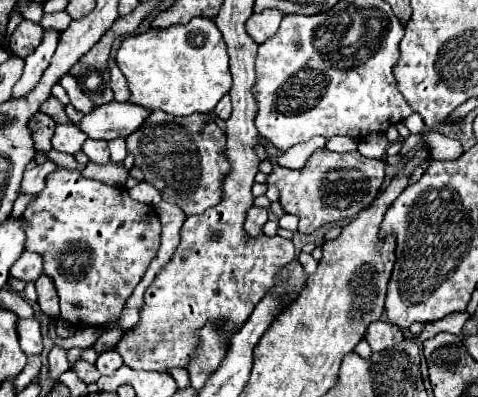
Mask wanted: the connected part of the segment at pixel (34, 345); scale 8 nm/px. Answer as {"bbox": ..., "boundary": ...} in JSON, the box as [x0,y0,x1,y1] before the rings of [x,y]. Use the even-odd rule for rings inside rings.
{"bbox":[17,319,43,355],"boundary":[[[19,319],[17,333],[19,333],[21,349],[27,355],[39,355],[43,351],[43,343],[41,343],[41,333],[39,333],[37,319]]]}

